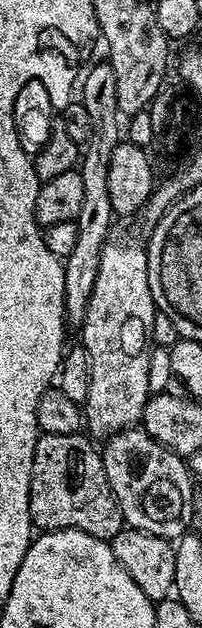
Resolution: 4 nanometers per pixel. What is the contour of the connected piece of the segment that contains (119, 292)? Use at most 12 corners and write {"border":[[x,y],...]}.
{"border":[[106,242],[79,325],[94,440],[140,420],[155,304],[147,250]]}

